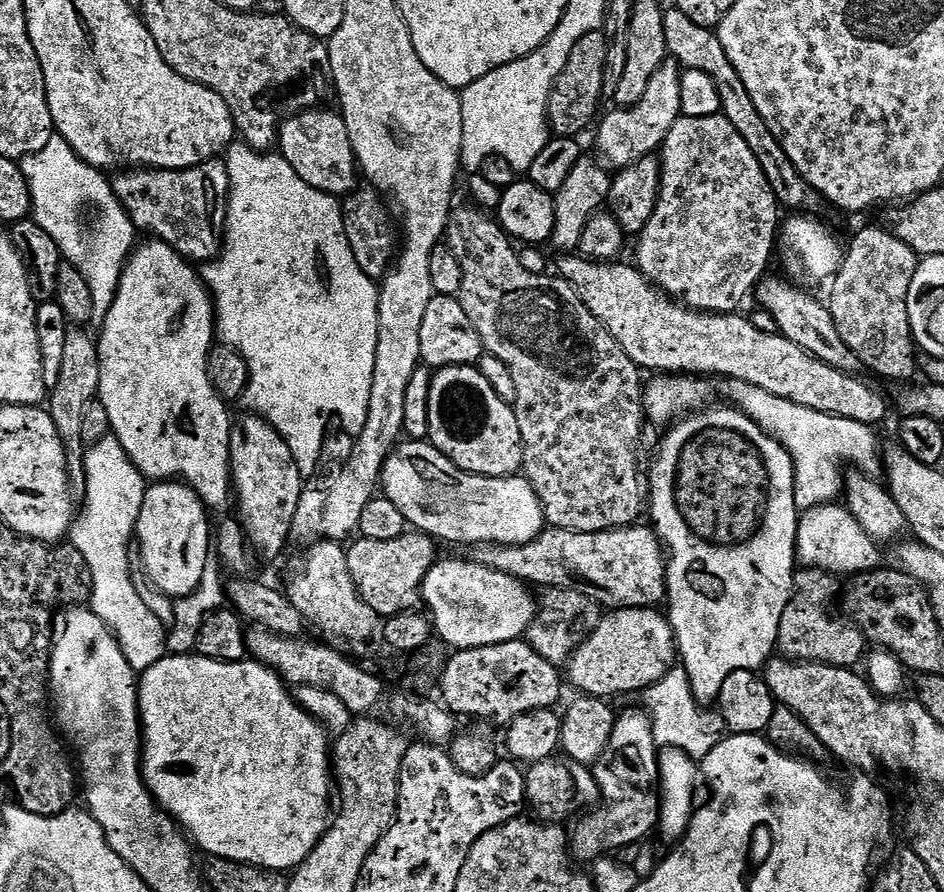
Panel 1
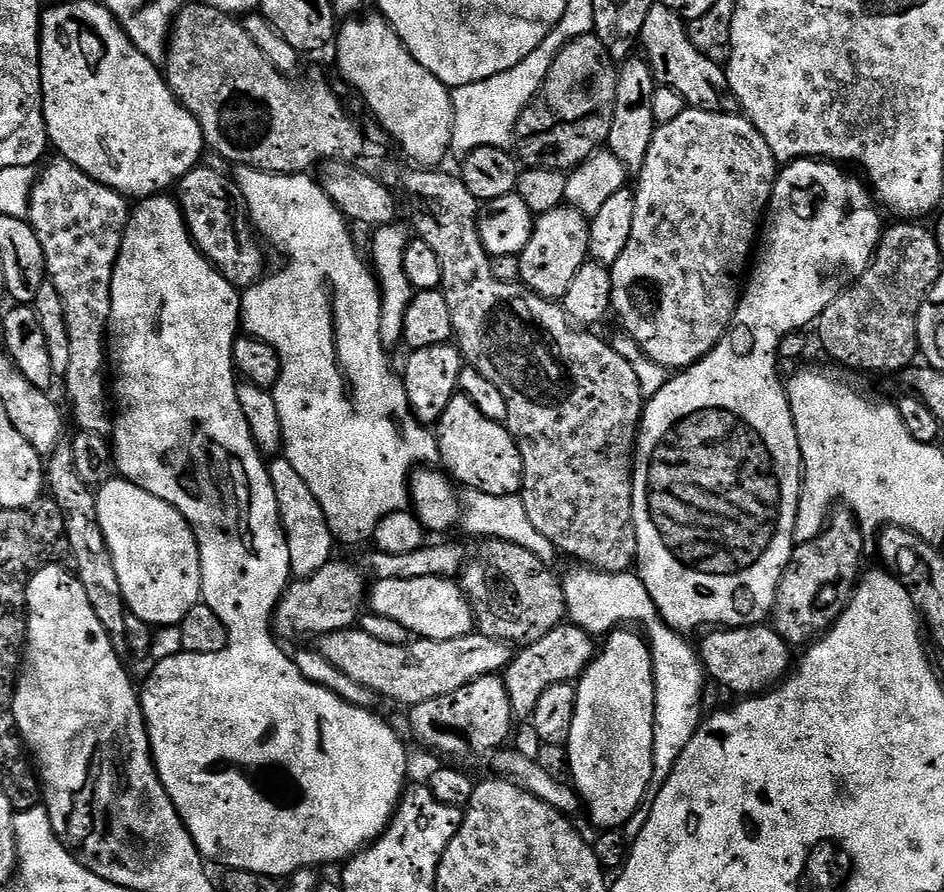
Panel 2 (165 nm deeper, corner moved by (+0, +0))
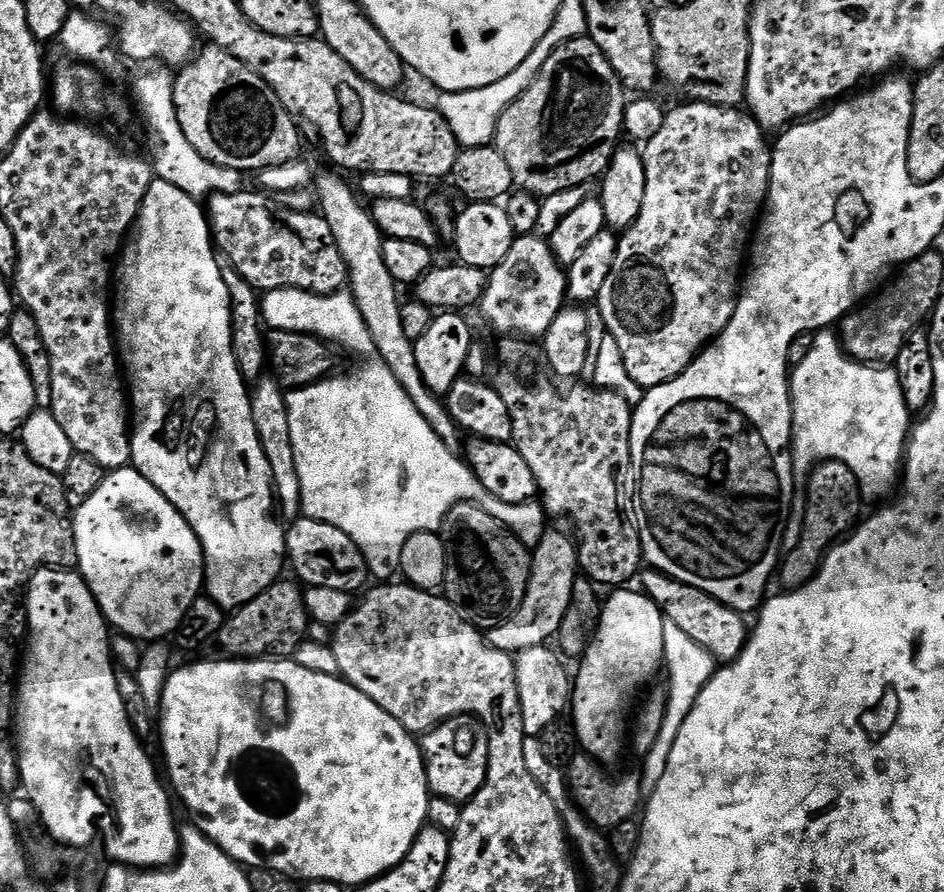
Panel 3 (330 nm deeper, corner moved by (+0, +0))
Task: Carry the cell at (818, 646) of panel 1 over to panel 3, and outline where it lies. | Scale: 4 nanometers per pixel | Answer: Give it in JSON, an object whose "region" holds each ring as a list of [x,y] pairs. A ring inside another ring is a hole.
{"region":[[[826,460],[817,464],[808,478],[806,491],[808,505],[804,508],[804,529],[801,530],[792,553],[783,557],[778,568],[778,580],[781,580],[785,584],[783,587],[788,590],[795,590],[807,584],[816,575],[828,551],[845,539],[861,519],[862,489],[850,466],[837,460]]]}

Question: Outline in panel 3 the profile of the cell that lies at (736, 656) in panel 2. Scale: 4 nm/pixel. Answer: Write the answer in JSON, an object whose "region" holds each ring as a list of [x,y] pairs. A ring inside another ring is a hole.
{"region":[[[644,570],[639,573],[638,584],[643,594],[653,600],[661,610],[665,620],[674,622],[682,634],[694,638],[702,650],[706,650],[721,665],[730,664],[738,659],[742,650],[748,645],[749,625],[744,625],[745,617],[718,602],[710,594],[698,590],[694,586],[686,586],[664,572]]]}

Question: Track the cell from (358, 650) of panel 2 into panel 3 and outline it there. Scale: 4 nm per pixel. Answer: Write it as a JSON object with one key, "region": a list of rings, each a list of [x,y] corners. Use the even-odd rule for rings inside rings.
{"region":[[[545,531],[539,544],[535,545],[532,557],[532,573],[526,586],[526,598],[522,606],[506,622],[496,628],[487,629],[486,642],[509,654],[519,654],[531,648],[543,648],[560,635],[560,627],[566,618],[566,610],[572,605],[574,586],[578,579],[580,557],[576,555],[573,537],[564,532]]]}

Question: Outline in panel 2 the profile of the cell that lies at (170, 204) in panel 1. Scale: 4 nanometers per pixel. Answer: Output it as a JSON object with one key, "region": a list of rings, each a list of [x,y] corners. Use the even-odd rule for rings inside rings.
{"region":[[[197,166],[181,178],[179,184],[175,185],[174,199],[180,206],[184,224],[188,228],[193,242],[196,243],[196,249],[238,290],[250,288],[253,284],[258,283],[266,272],[264,252],[260,249],[261,241],[258,239],[258,233],[250,223],[247,211],[242,210],[242,197],[235,183],[229,177],[227,180],[218,169],[204,167]]]}

